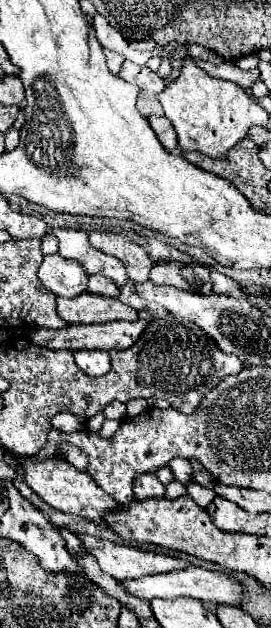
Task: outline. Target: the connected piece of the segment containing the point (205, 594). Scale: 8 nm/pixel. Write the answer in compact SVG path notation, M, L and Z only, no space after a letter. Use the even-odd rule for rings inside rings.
M185 566L183 570L173 570L173 572L163 572L163 574L151 574L143 576L137 580L121 580L121 586L125 588L127 594L141 598L141 600L151 600L151 598L179 598L179 596L189 596L197 598L203 602L217 602L217 604L239 604L243 598L243 588L227 574L219 572L209 572L199 566Z

